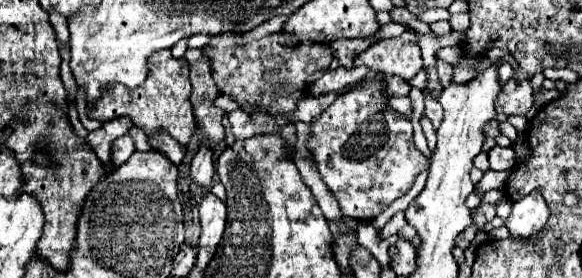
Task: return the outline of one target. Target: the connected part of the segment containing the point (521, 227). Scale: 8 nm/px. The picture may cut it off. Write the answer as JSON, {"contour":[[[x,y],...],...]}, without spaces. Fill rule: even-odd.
{"contour":[[[532,191],[528,197],[512,205],[512,213],[504,221],[504,225],[510,231],[510,237],[528,239],[546,225],[548,217],[550,211],[544,197],[540,195],[540,191]]]}

